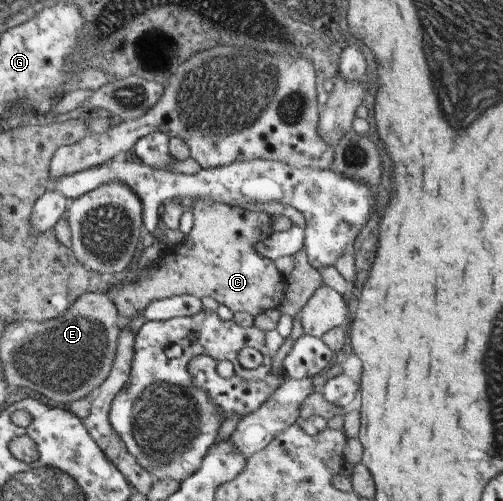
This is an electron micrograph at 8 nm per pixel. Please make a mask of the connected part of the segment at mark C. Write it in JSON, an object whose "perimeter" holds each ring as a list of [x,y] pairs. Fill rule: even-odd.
{"perimeter":[[[194,197],[196,202],[190,208],[194,215],[194,225],[185,236],[184,242],[173,249],[165,251],[158,261],[152,261],[138,276],[136,282],[108,285],[108,292],[116,305],[122,325],[130,323],[142,316],[145,308],[152,301],[175,297],[176,295],[194,295],[199,299],[213,298],[219,304],[224,304],[232,312],[248,312],[257,317],[261,312],[278,309],[285,295],[286,278],[278,270],[275,261],[262,256],[255,247],[258,241],[263,241],[273,233],[274,217],[265,212],[251,212],[238,206],[229,206],[212,202],[210,197]]]}

